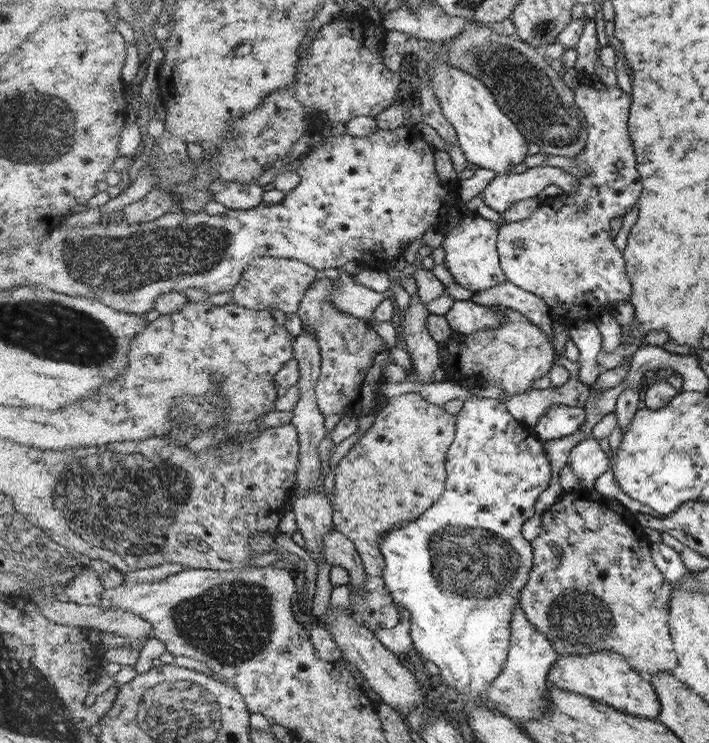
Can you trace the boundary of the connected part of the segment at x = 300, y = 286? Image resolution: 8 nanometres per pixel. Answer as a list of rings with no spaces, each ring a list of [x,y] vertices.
[[[256,256],[246,270],[242,272],[240,280],[233,288],[230,302],[242,307],[258,309],[260,311],[281,310],[285,315],[299,311],[303,296],[307,294],[311,284],[318,278],[319,272],[312,265],[294,258],[272,258],[272,256]]]

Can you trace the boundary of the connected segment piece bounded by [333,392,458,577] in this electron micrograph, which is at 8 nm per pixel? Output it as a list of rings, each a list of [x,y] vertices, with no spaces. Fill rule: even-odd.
[[[420,392],[402,394],[372,416],[365,435],[338,462],[334,525],[354,543],[368,575],[384,574],[379,537],[418,519],[444,494],[447,453],[454,440],[457,418],[427,401]]]

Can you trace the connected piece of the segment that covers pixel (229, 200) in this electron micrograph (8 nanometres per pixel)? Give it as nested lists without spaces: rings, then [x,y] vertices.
[[[217,178],[211,186],[211,193],[213,200],[222,202],[227,208],[246,210],[261,205],[264,187],[257,183],[240,184]]]

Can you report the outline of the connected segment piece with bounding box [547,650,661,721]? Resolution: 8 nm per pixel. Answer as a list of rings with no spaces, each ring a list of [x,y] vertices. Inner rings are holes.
[[[600,651],[595,654],[562,654],[550,667],[547,680],[568,692],[580,693],[592,700],[608,704],[632,716],[654,718],[660,712],[660,702],[656,698],[655,688],[640,678],[631,667],[627,657],[614,651]]]

